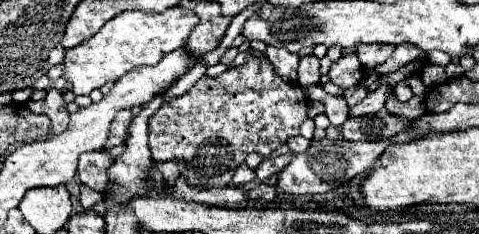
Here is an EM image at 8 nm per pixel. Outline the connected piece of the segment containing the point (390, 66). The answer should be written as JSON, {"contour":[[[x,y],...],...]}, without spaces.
{"contour":[[[396,46],[396,50],[392,52],[392,56],[382,64],[382,66],[376,66],[374,70],[378,72],[378,76],[384,76],[384,74],[390,74],[390,72],[396,72],[398,68],[410,64],[412,60],[416,60],[418,56],[422,56],[422,50],[418,50],[418,46]]]}

